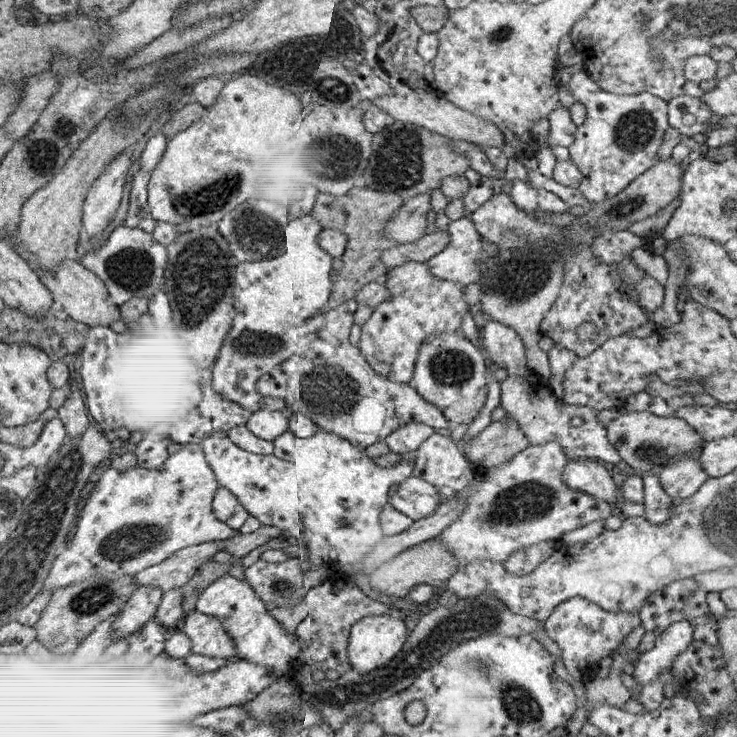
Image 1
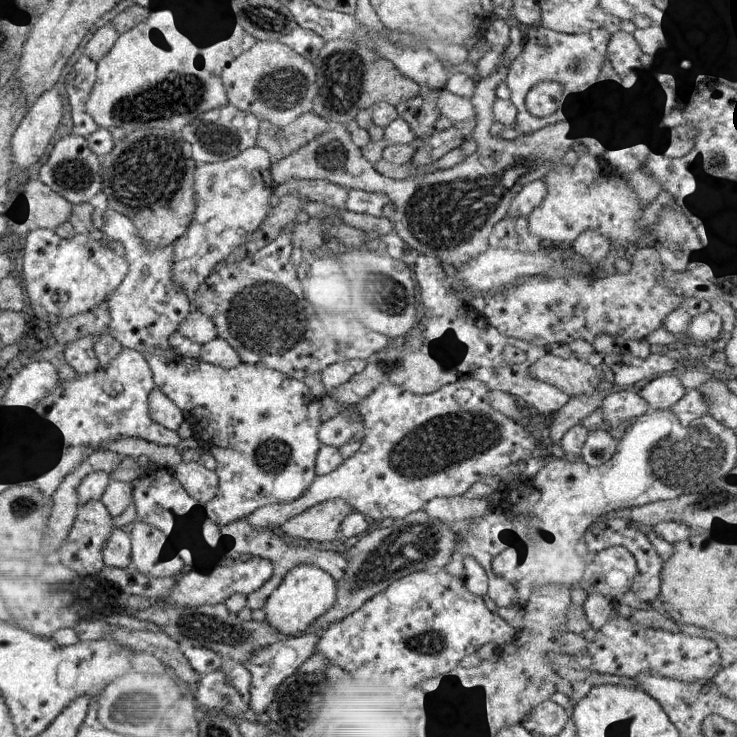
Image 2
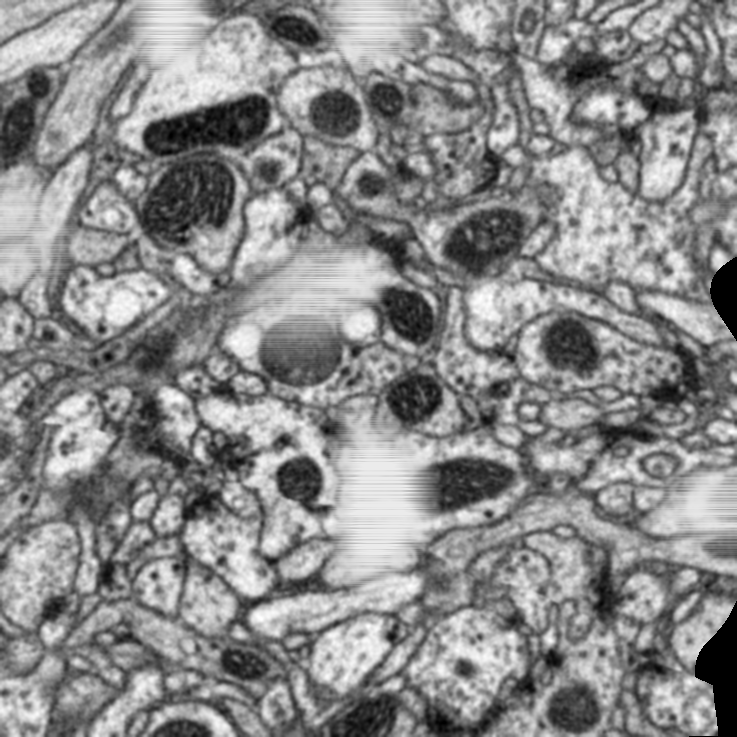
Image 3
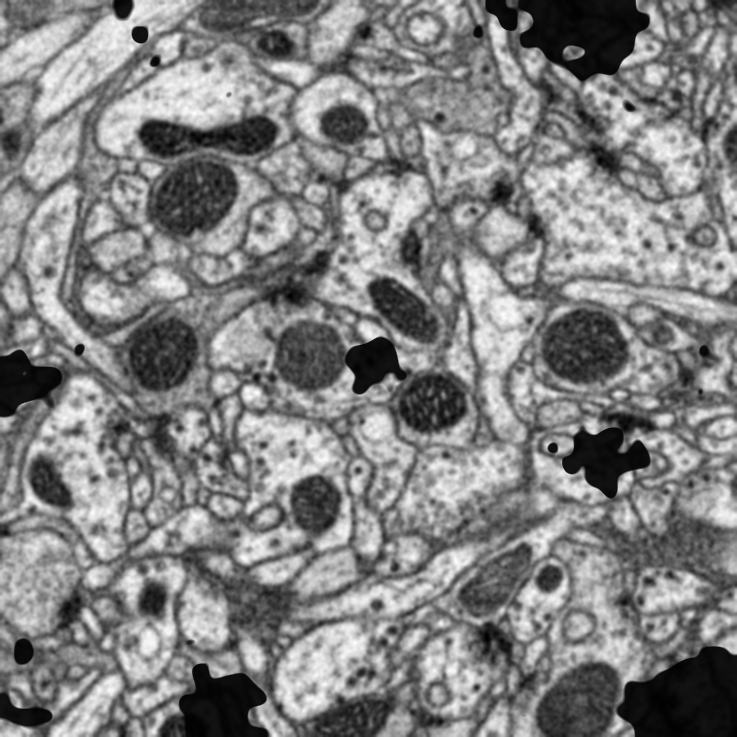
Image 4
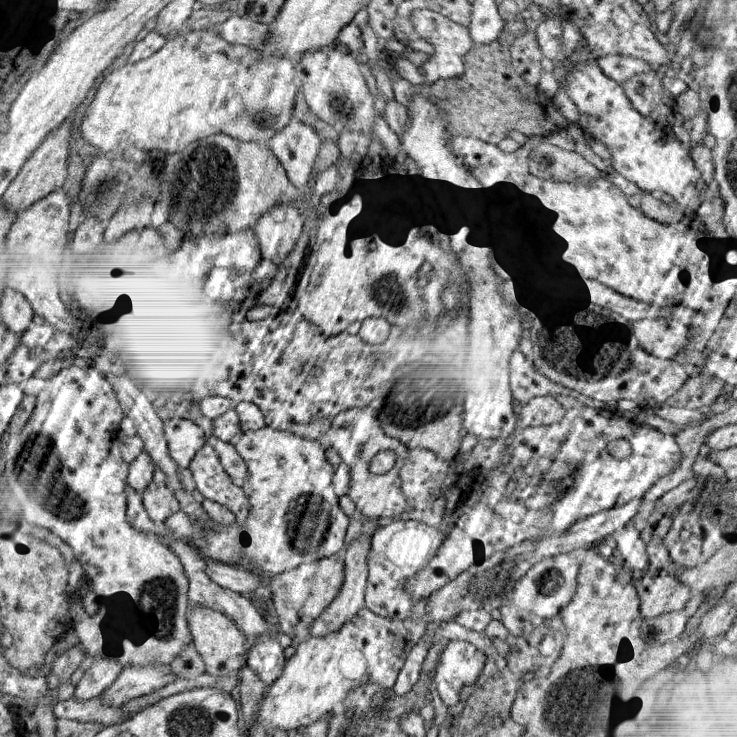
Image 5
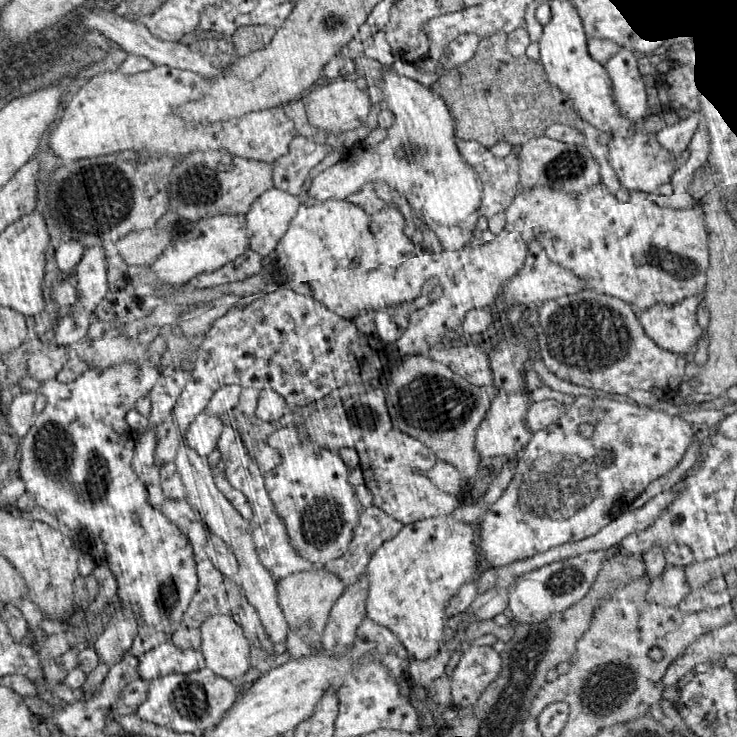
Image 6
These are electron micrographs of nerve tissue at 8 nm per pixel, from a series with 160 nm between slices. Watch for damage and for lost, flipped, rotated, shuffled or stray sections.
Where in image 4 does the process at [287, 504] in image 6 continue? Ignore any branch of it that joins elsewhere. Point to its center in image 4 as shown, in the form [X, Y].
[299, 463]

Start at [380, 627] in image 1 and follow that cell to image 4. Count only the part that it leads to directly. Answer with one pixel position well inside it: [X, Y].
[341, 661]

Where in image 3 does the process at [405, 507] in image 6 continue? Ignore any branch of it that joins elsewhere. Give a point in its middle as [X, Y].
[358, 414]

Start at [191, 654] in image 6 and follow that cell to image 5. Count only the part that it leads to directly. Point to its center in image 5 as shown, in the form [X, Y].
[133, 683]

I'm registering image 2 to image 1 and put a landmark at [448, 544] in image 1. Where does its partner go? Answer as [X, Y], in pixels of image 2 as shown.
[382, 474]

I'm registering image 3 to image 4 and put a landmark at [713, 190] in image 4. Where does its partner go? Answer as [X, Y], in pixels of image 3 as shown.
[698, 182]

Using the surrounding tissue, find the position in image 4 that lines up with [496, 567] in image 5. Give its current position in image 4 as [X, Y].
[502, 573]

